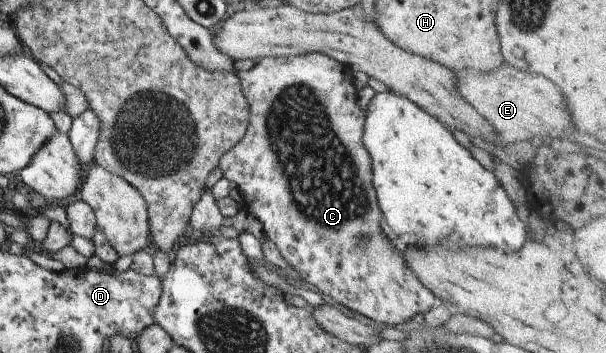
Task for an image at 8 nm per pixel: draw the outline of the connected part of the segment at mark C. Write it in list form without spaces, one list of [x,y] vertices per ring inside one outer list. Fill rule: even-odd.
[[[306,53],[289,57],[262,57],[248,70],[231,69],[231,71],[237,76],[241,93],[247,102],[249,123],[244,136],[230,150],[222,154],[217,166],[222,171],[223,177],[228,182],[232,182],[239,190],[244,204],[243,208],[256,217],[256,220],[261,224],[264,236],[274,243],[274,246],[284,258],[284,262],[289,264],[292,270],[296,270],[298,276],[304,281],[332,298],[336,304],[342,304],[351,312],[362,314],[362,316],[374,320],[376,324],[380,322],[380,324],[388,327],[405,327],[412,324],[412,318],[416,314],[424,314],[430,308],[436,307],[438,305],[437,298],[430,294],[415,275],[404,266],[400,256],[394,252],[395,248],[388,244],[386,236],[382,234],[381,210],[376,203],[375,192],[371,183],[370,155],[362,144],[365,114],[360,111],[357,105],[357,92],[354,89],[351,70],[325,54]]]

